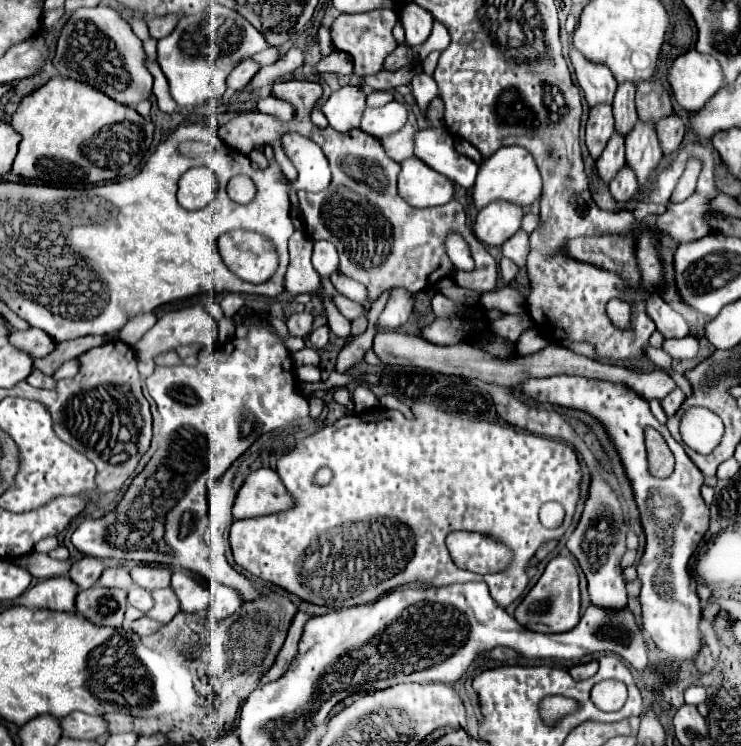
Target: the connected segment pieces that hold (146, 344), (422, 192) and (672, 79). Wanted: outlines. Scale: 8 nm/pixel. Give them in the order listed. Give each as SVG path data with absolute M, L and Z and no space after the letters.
M192 305L186 309L178 309L178 311L168 311L164 313L158 323L132 347L138 359L138 369L142 373L142 361L150 363L154 361L154 357L158 357L160 353L166 351L174 351L180 345L192 345L192 343L202 343L202 345L210 345L216 337L216 321L208 315L208 311L202 305Z
M410 157L400 165L402 171L398 175L398 193L412 207L436 207L452 199L452 181L440 173L434 173L418 157Z
M692 49L672 63L668 83L682 109L698 111L720 87L724 87L724 77L712 55L702 55Z

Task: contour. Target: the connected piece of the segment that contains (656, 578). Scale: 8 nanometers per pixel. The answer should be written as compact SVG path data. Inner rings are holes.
M556 375L546 379L528 379L522 385L522 395L526 395L534 403L550 403L550 405L584 411L592 415L606 429L606 435L616 447L624 473L630 481L634 501L640 511L640 525L646 535L644 555L636 565L638 581L640 581L644 631L662 651L692 661L702 645L702 633L698 629L702 607L696 595L696 587L692 585L688 573L688 561L710 525L710 507L700 497L700 487L704 483L702 471L694 467L684 447L670 435L666 425L654 419L648 401L640 397L636 391L630 391L630 387L622 387L622 383ZM648 425L652 425L662 433L670 451L674 453L676 469L666 479L656 479L648 473L648 457L644 447L644 427Z

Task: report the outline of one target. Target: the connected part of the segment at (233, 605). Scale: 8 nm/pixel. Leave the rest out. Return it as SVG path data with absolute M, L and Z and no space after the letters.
M216 585L216 587L212 587L212 601L210 601L208 613L204 615L204 621L218 623L218 621L230 617L240 605L242 605L242 599L238 597L238 593L234 589Z

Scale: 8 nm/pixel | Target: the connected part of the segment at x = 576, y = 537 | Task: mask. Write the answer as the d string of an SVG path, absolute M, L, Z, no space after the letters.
M592 477L590 497L586 501L582 519L566 543L568 551L576 557L576 561L580 563L588 579L588 595L590 595L592 605L606 607L612 611L628 605L626 583L624 583L622 569L620 569L620 557L626 553L626 533L628 531L630 527L624 521L618 497L612 493L606 481Z

